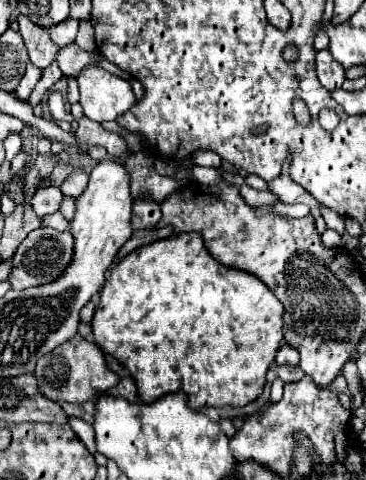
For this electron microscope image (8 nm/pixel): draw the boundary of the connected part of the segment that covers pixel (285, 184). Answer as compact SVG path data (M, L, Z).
M286 159L282 166L282 175L276 177L276 179L272 179L272 181L268 183L270 191L272 191L282 203L304 203L304 205L308 205L310 209L320 207L320 203L318 203L306 189L302 189L298 183L294 183L294 181L290 179L289 168L290 159Z

